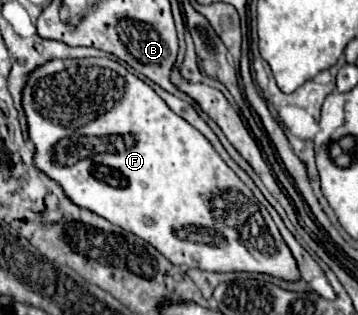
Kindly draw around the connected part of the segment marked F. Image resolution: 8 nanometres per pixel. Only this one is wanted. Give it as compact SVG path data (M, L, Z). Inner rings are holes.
M106 57L46 61L28 73L22 107L28 121L28 139L36 147L32 165L52 177L80 209L88 209L142 237L174 265L218 273L252 271L286 281L300 279L296 261L266 207L258 203L200 131L176 115L150 85L128 73L120 63Z

